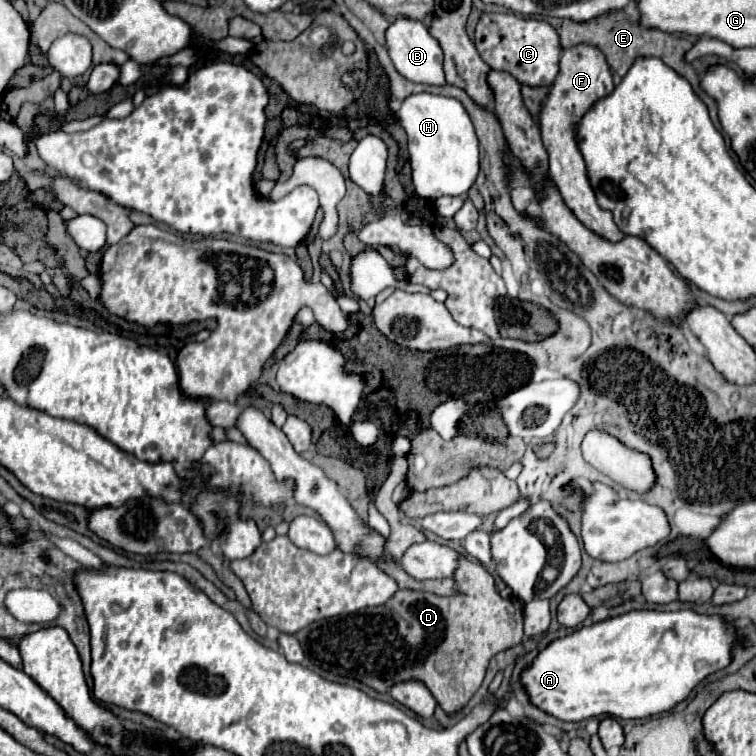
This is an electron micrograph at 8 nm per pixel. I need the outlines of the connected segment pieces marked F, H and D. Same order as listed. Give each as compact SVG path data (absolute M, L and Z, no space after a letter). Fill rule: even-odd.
M577 44L577 46L565 48L561 54L559 74L553 80L549 94L541 104L539 128L541 128L543 146L549 156L549 174L555 180L555 186L559 188L565 204L589 230L615 242L615 240L623 238L623 232L611 220L611 214L603 212L599 208L593 188L587 180L583 156L575 142L575 126L579 124L581 116L595 104L595 100L611 94L613 88L615 88L615 84L611 80L607 62L603 60L603 52L599 52L599 48L591 48L589 44Z
M421 92L403 100L397 118L401 120L408 138L415 192L427 200L467 194L479 174L479 142L463 104L455 98Z
M459 554L457 568L453 572L455 594L453 596L437 596L429 592L413 592L413 590L397 590L383 606L367 608L359 614L325 618L309 624L299 630L295 636L303 646L305 654L313 664L331 670L339 676L355 678L377 692L387 692L391 684L399 680L423 680L437 704L449 712L459 712L475 690L481 686L485 670L489 666L491 656L521 644L523 640L523 600L511 596L501 598L495 590L493 576L483 568L483 564L467 560L467 556Z

